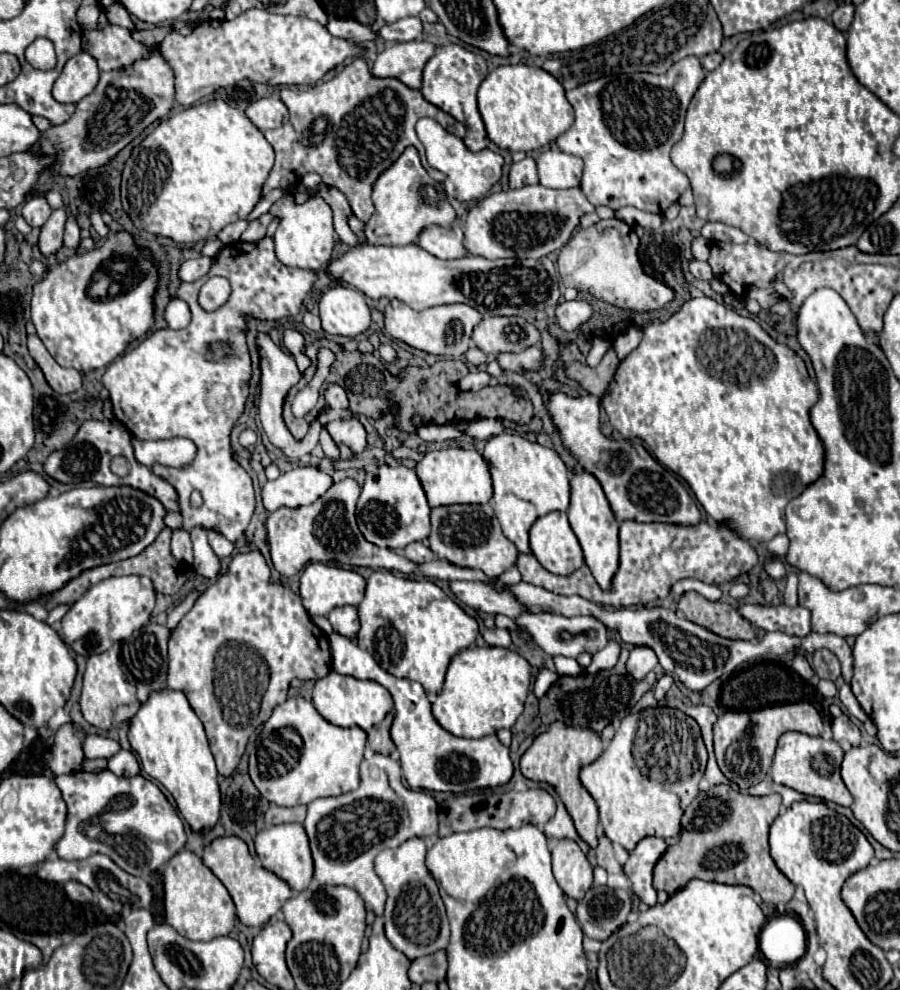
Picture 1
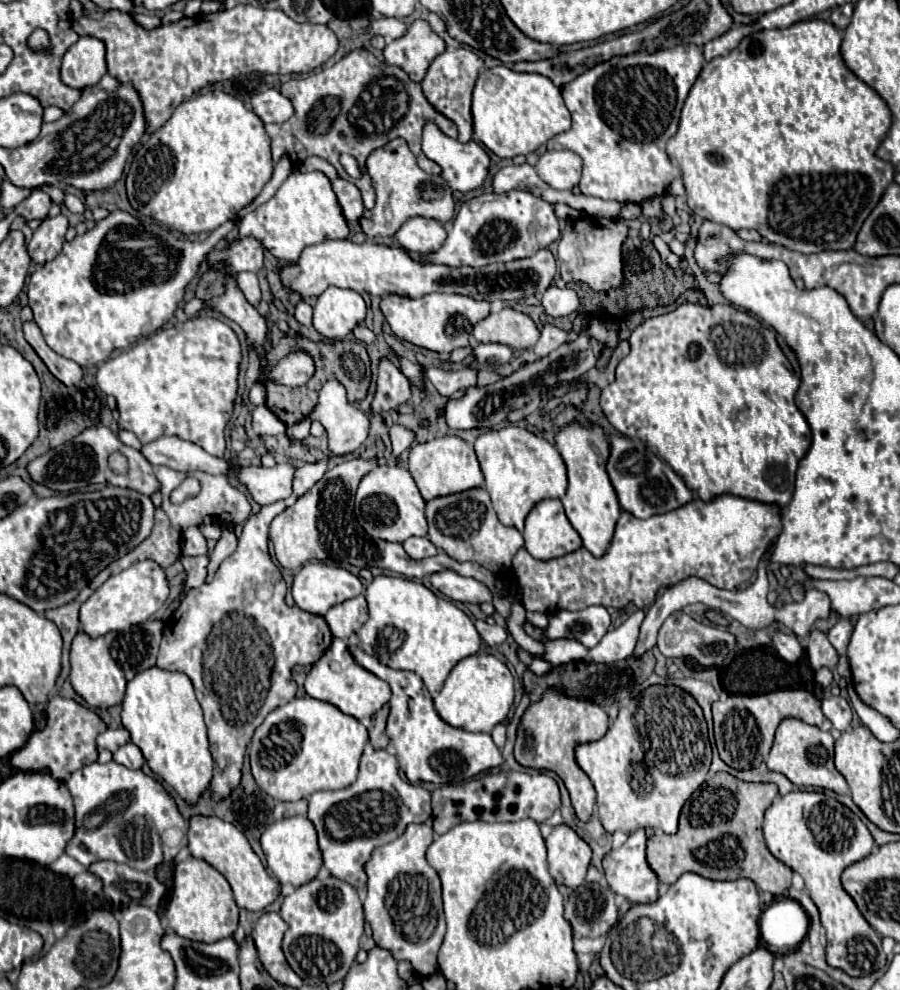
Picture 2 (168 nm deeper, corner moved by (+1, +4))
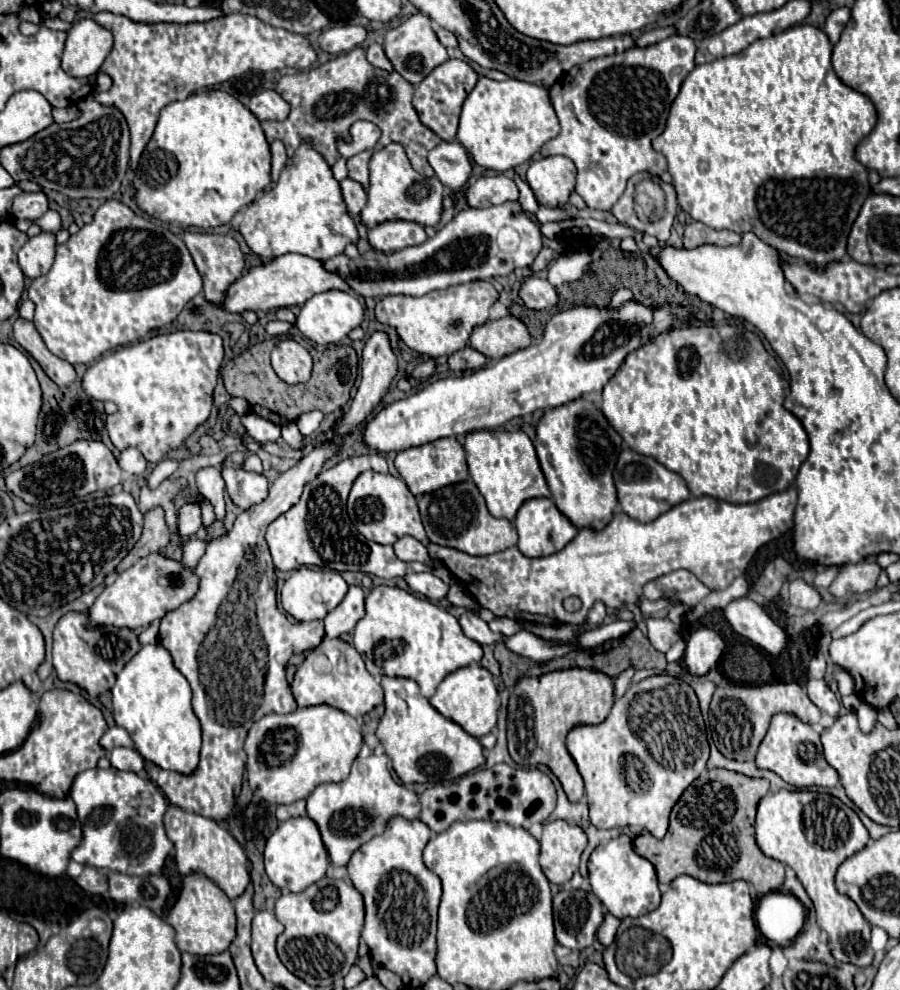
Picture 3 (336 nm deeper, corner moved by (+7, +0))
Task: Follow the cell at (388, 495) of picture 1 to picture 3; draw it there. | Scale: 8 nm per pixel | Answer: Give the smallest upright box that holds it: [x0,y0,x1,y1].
[348,471,426,545]

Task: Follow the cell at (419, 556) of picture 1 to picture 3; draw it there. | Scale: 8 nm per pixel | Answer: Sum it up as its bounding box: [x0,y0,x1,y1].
[392,537,430,563]

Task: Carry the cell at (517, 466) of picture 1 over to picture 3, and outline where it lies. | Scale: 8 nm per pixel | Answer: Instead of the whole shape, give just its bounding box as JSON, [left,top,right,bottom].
[466,431,550,521]

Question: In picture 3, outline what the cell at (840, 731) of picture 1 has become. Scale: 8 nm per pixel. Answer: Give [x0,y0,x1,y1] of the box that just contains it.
[806,679,840,717]

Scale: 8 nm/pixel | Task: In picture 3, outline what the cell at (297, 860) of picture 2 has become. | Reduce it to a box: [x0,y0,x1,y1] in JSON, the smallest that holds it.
[264,817,330,893]

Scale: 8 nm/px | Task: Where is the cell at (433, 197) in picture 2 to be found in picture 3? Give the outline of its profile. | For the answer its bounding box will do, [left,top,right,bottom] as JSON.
[362,143,444,227]

